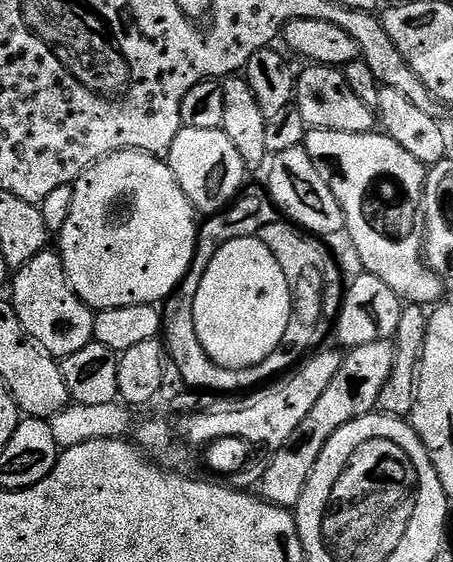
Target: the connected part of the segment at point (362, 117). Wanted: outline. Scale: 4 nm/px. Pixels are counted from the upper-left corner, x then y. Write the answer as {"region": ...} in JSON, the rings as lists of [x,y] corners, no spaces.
{"region":[[[305,65],[305,70],[299,72],[295,79],[294,105],[298,112],[302,112],[305,127],[314,130],[329,130],[330,132],[350,132],[351,134],[370,134],[377,129],[378,118],[373,107],[368,106],[354,94],[347,83],[343,69],[335,66]]]}

